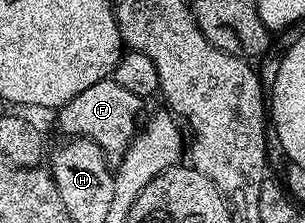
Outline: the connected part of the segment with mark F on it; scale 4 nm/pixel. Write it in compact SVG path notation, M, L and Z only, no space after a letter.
M109 77L90 85L90 89L82 89L78 97L59 107L55 112L56 123L65 131L65 136L89 139L97 143L104 150L109 167L115 169L141 126L140 107L142 100L137 95L122 89L122 85L118 85L115 78Z

